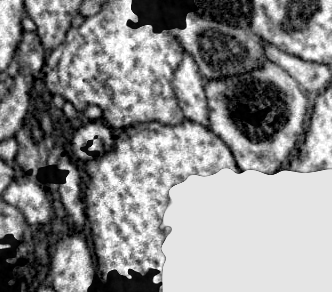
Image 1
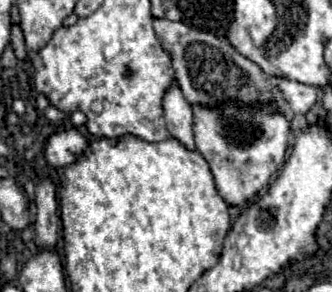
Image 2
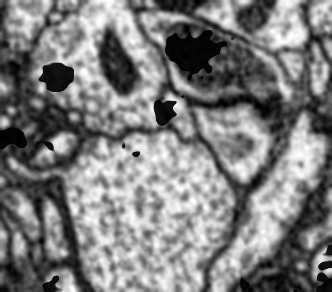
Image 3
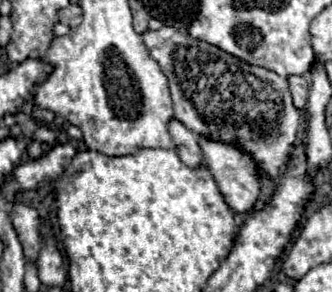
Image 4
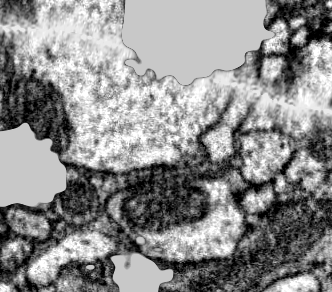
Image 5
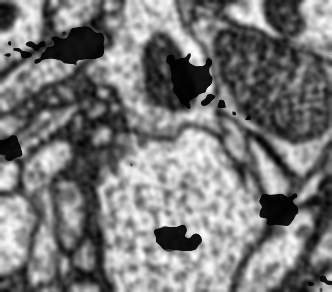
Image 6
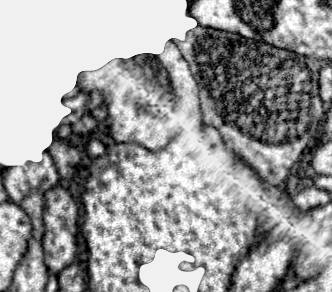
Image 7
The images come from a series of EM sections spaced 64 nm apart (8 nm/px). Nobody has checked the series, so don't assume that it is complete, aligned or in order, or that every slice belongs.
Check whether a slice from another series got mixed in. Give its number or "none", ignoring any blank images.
5

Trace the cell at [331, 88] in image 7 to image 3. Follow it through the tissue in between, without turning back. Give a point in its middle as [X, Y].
[294, 63]

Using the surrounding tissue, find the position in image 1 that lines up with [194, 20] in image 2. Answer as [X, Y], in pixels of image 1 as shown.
[205, 8]

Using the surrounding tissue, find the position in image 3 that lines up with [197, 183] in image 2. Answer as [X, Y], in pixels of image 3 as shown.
[200, 163]

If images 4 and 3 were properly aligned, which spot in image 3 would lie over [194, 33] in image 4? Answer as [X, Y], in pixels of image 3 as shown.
[191, 14]

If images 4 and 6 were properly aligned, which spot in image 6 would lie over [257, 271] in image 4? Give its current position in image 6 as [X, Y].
[289, 258]

